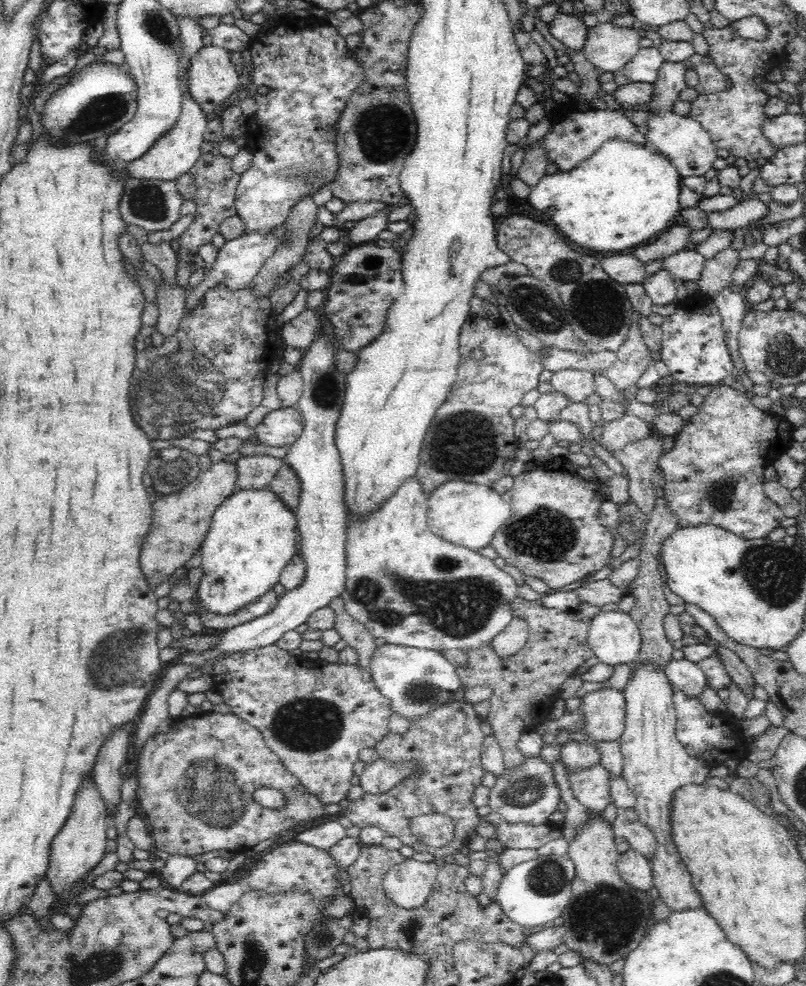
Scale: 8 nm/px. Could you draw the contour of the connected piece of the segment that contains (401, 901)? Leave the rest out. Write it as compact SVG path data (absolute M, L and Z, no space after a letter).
M404 859L391 866L382 877L382 886L386 896L404 909L419 907L432 892L438 864Z

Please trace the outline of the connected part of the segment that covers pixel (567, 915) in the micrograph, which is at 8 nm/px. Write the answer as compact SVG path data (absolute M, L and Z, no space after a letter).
M590 809L589 812L591 812L589 819L580 830L576 831L576 835L568 843L566 855L574 862L575 877L572 881L572 901L561 914L565 930L563 939L568 950L576 951L583 956L582 961L590 959L590 961L610 966L620 958L627 957L628 953L631 953L640 944L649 928L657 921L650 916L651 895L640 890L636 892L637 888L624 882L619 873L617 862L621 854L616 851L613 825L606 823L600 817L600 811Z

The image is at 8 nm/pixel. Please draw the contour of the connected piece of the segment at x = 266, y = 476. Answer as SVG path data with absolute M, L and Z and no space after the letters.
M266 454L242 455L238 460L237 488L260 488L270 485L283 462Z

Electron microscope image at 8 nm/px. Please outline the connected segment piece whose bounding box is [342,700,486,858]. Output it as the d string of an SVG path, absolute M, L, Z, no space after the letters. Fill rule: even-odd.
M452 700L449 703L432 707L431 711L424 717L412 721L407 732L403 734L394 734L389 732L382 740L378 741L375 749L379 758L386 760L395 760L396 763L412 763L415 760L424 768L424 773L420 777L409 779L398 784L395 788L384 792L384 794L366 793L352 800L350 806L342 813L343 816L351 820L354 826L361 829L366 827L378 827L384 831L385 836L396 836L402 841L402 844L411 846L416 852L429 852L435 857L444 858L447 854L459 857L459 850L466 845L472 834L476 833L476 826L482 816L476 811L477 806L472 803L474 789L482 785L483 773L486 771L481 763L482 743L485 734L482 730L482 718L476 715L472 707L473 704ZM425 814L446 814L455 824L454 838L440 848L432 848L427 844L422 844L411 832L409 822L415 816Z

